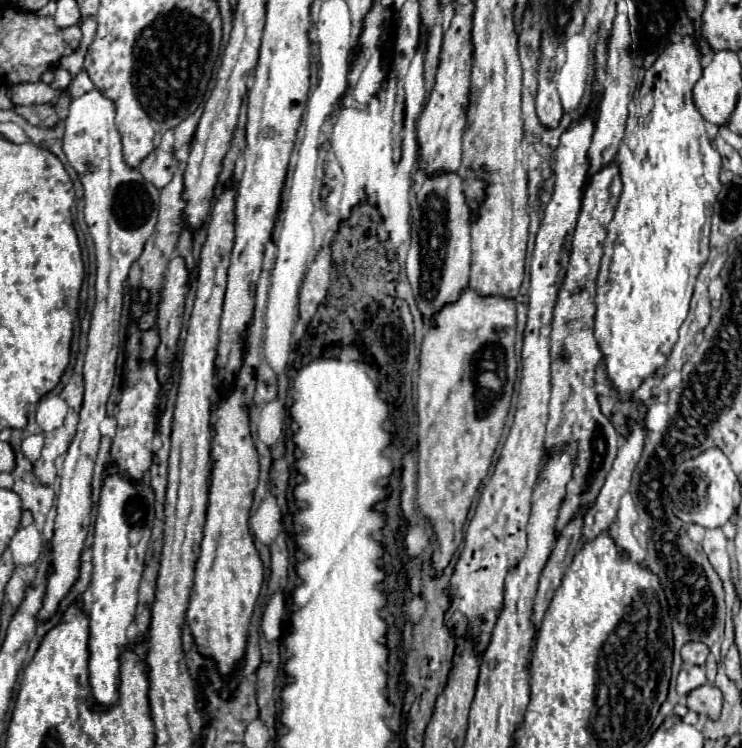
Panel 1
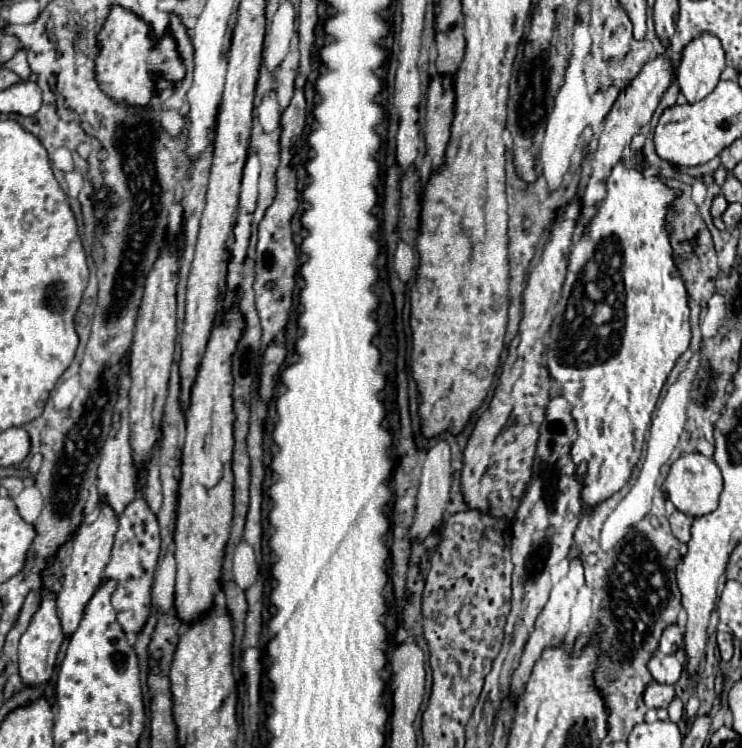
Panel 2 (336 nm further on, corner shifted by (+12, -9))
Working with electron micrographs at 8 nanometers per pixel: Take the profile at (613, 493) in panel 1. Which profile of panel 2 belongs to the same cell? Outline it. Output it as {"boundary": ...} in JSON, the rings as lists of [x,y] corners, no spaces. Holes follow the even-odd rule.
{"boundary":[[[574,557],[570,559],[570,569],[568,569],[568,575],[564,579],[560,579],[552,591],[550,591],[550,597],[548,597],[548,603],[544,605],[542,613],[538,615],[536,619],[536,627],[534,627],[534,633],[530,635],[526,647],[524,647],[524,655],[520,659],[520,667],[514,671],[514,677],[512,677],[512,693],[514,697],[518,697],[524,689],[524,683],[528,681],[530,677],[530,671],[534,667],[534,663],[538,661],[538,657],[542,655],[542,651],[550,645],[556,645],[556,643],[564,643],[566,634],[568,633],[570,627],[570,609],[574,605],[574,597],[576,597],[576,591],[578,587],[584,585],[584,567],[582,567],[582,561],[580,557]]]}

